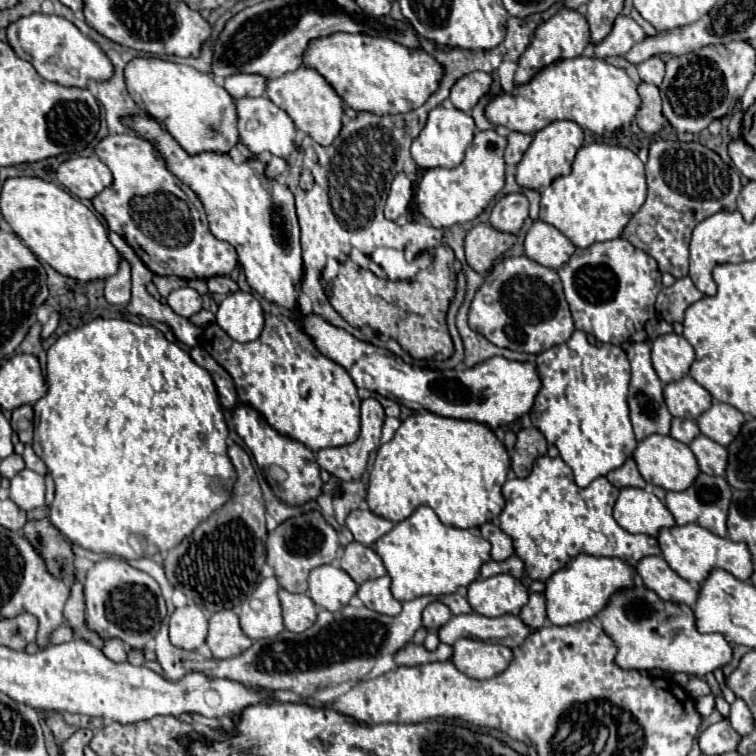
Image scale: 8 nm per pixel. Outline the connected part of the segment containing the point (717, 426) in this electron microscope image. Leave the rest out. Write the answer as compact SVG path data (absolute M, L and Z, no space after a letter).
M714 402L710 410L706 410L696 422L704 436L722 446L728 446L740 434L740 428L744 424L744 414L730 404Z

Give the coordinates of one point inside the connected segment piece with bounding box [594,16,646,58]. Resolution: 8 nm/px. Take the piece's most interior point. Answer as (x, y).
(626, 33)

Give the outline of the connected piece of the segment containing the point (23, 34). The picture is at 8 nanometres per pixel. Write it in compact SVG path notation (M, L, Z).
M30 14L20 18L8 26L8 42L20 58L32 62L44 80L56 82L60 86L88 88L90 80L104 82L114 76L114 66L102 48L84 36L70 20L56 14Z

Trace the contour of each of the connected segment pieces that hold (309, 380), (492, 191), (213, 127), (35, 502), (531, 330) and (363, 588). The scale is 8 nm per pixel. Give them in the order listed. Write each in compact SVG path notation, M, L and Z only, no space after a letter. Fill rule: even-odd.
M266 314L266 324L262 334L252 342L236 342L232 340L218 324L210 324L204 328L200 340L204 350L232 376L236 384L236 392L242 404L258 410L266 422L282 436L302 442L306 448L318 452L322 448L338 448L356 442L360 434L360 396L356 392L356 384L350 374L326 358L314 344L314 340L288 316L284 314Z
M494 130L476 132L472 146L466 150L466 158L456 168L430 168L424 172L418 190L416 204L424 218L434 228L450 228L454 224L464 224L474 220L504 188L504 148L506 138Z
M134 58L126 64L124 78L138 108L154 118L190 156L202 152L228 154L240 142L236 102L214 82L212 74L198 72L186 64L164 62L160 58Z
M24 468L10 480L10 500L22 510L44 506L44 476Z
M526 256L504 258L492 268L470 304L468 324L492 344L526 354L540 354L558 346L574 332L572 312L556 270L540 266Z
M390 576L368 580L368 582L360 584L358 596L366 608L380 612L380 614L386 614L386 616L396 616L396 614L400 614L402 604L392 596L390 586L392 586Z

